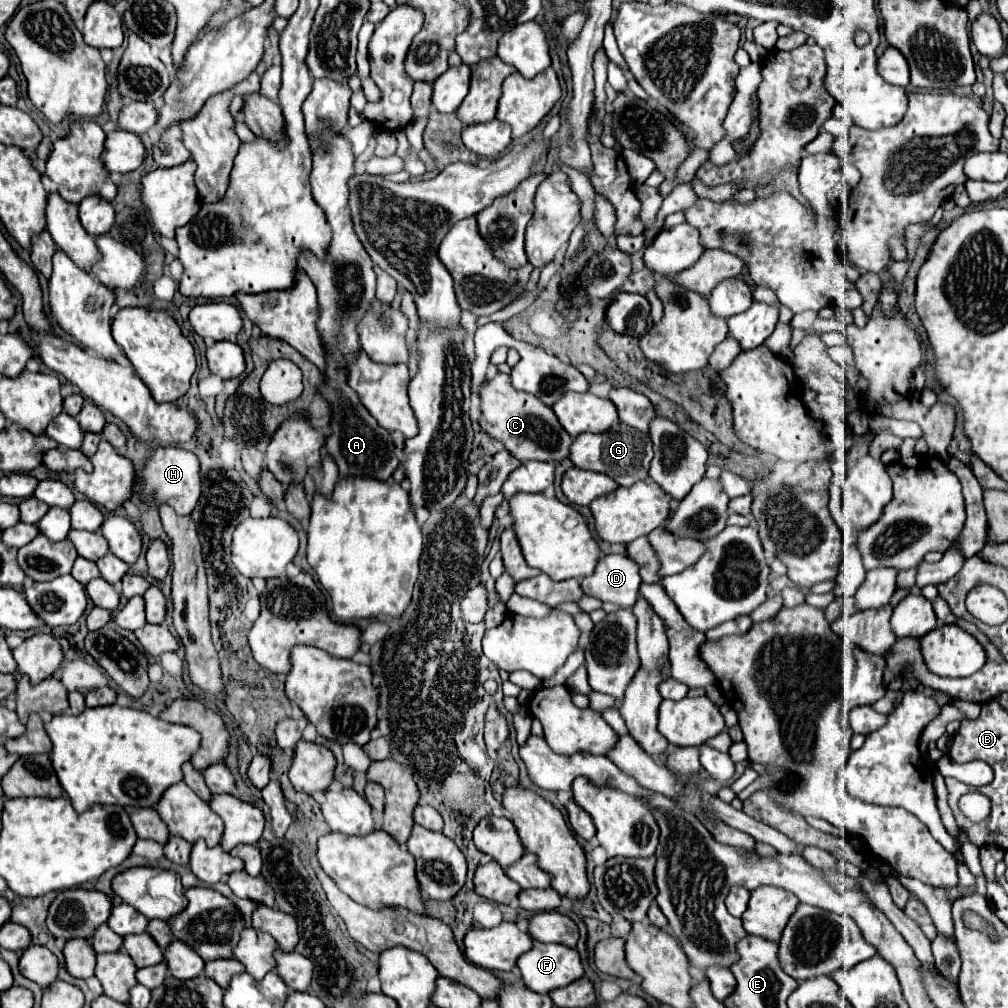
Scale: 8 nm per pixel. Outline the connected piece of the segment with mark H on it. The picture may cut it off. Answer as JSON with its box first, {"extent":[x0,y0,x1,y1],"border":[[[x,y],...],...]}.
{"extent":[141,446,201,514],"border":[[[177,446],[157,448],[155,454],[145,462],[143,480],[145,480],[145,484],[141,488],[141,498],[153,506],[157,506],[161,502],[171,504],[177,514],[191,514],[191,510],[195,508],[195,504],[201,496],[199,458],[193,452],[177,448]]]}

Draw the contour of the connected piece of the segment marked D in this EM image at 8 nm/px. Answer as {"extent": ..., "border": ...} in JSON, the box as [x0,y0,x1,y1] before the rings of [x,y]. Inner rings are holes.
{"extent":[581,554,641,608],"border":[[[607,554],[599,558],[595,572],[581,580],[581,588],[587,596],[619,604],[621,608],[631,608],[637,602],[641,596],[639,586],[639,568],[625,554]]]}

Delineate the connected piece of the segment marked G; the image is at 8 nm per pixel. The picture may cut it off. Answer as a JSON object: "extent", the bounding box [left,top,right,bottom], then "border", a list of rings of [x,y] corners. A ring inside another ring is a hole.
{"extent":[569,426,653,486],"border":[[[625,426],[621,430],[607,430],[603,434],[583,432],[573,440],[571,454],[569,454],[569,460],[577,468],[603,472],[603,474],[611,476],[619,486],[631,486],[639,480],[647,480],[651,458],[653,458],[651,438],[647,434],[631,428],[631,426]]]}

